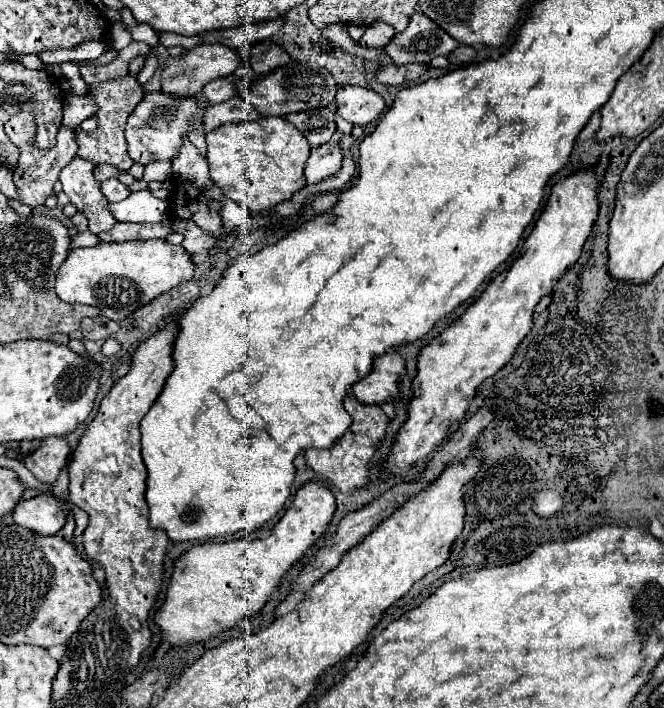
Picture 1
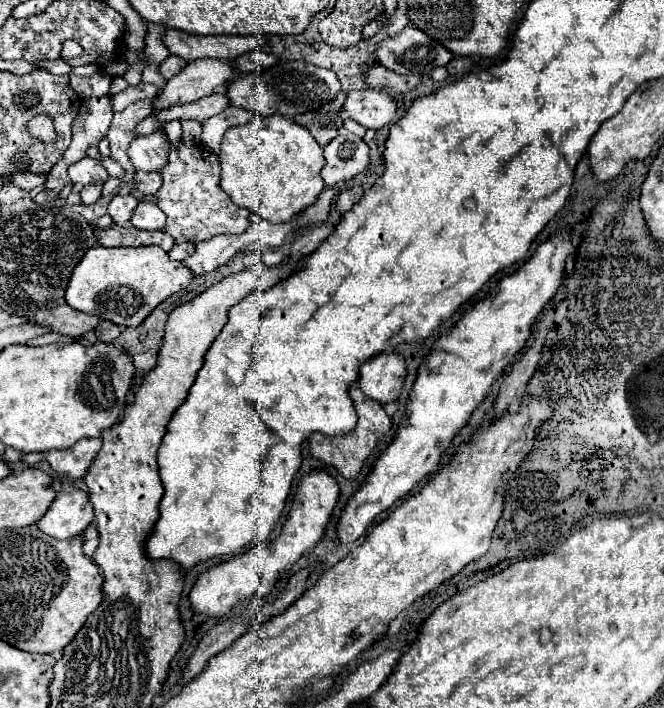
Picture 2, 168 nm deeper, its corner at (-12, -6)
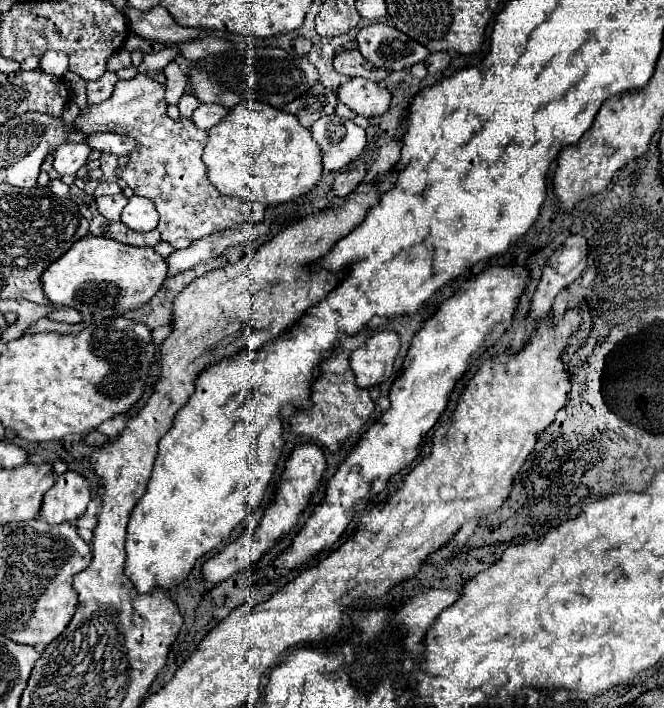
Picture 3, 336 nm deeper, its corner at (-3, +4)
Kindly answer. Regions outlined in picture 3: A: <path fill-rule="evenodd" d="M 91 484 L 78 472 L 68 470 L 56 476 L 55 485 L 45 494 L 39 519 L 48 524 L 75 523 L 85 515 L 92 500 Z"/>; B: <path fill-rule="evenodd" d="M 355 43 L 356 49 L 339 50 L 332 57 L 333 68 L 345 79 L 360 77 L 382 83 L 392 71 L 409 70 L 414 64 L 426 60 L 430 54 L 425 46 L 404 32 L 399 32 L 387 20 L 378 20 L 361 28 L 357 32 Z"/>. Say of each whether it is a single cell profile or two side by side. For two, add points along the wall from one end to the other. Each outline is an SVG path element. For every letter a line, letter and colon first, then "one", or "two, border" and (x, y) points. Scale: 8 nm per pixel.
A: one
B: two, border (356, 49), (371, 64), (390, 72)

